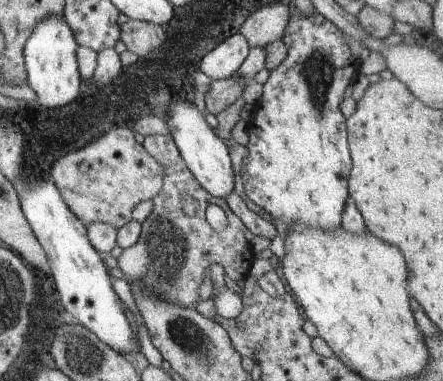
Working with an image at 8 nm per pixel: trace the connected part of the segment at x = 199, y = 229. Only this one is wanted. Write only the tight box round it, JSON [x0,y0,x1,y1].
[117,134,256,308]

